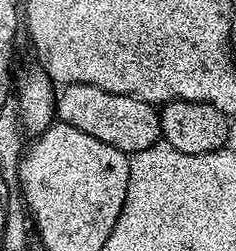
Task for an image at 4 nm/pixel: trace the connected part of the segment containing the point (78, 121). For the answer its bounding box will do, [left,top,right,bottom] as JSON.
[56,83,161,155]

